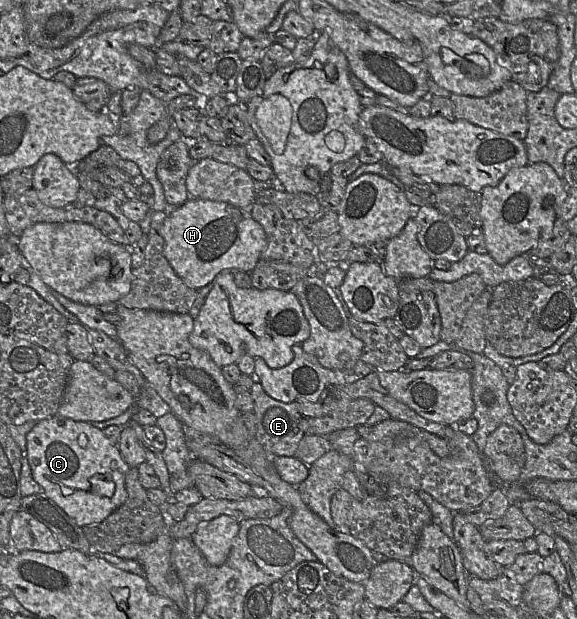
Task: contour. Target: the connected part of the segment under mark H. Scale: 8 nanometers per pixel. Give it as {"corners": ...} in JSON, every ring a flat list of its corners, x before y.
{"corners":[[189,198,182,205,172,208,164,220,162,235,167,260,176,274,194,289,212,283,225,269,250,273,262,259,267,246,263,227,247,209,202,198]]}

